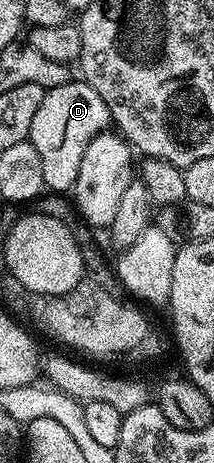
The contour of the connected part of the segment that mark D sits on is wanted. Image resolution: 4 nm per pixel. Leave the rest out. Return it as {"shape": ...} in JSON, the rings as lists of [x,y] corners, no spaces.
{"shape":[[[71,79],[60,87],[46,91],[44,103],[40,103],[36,116],[32,118],[28,139],[40,155],[40,168],[44,170],[47,190],[57,194],[73,190],[76,175],[80,171],[80,159],[84,159],[88,143],[92,143],[97,133],[107,132],[110,124],[108,107],[87,81]]]}

